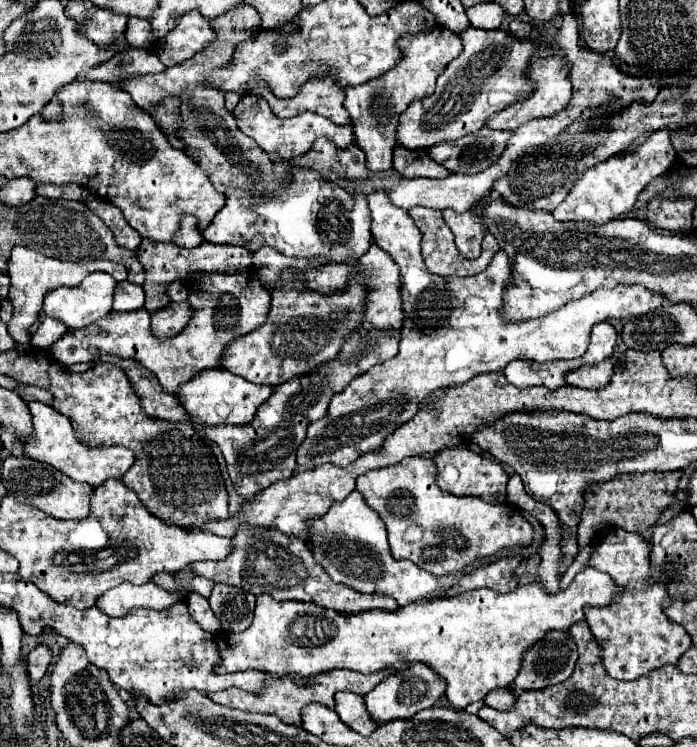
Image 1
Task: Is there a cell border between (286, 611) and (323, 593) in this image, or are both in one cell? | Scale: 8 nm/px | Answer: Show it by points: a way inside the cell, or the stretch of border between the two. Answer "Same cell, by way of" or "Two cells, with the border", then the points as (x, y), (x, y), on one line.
Two cells, with the border (256, 597), (267, 593), (278, 601), (296, 600), (299, 602), (312, 602), (321, 608), (336, 610), (343, 614), (357, 615), (364, 611), (375, 610)

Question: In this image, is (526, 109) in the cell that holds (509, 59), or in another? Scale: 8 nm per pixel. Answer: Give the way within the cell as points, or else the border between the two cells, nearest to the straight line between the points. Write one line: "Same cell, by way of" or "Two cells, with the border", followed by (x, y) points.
Two cells, with the border (488, 120), (497, 112), (508, 108), (515, 102), (525, 100), (527, 96), (531, 95), (534, 84), (531, 81), (526, 81), (525, 78), (530, 61)

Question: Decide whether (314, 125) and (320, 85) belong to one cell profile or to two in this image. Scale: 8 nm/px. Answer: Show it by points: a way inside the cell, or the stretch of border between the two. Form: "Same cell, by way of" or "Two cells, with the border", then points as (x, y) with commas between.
Two cells, with the border (246, 95), (264, 98), (269, 103), (271, 110), (282, 119), (292, 118), (303, 112), (313, 111), (326, 116), (335, 124), (346, 124), (351, 120)

